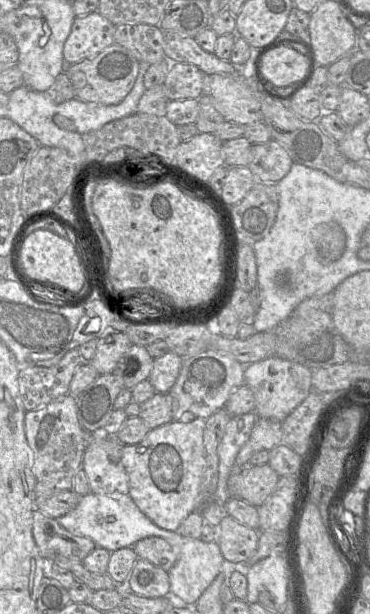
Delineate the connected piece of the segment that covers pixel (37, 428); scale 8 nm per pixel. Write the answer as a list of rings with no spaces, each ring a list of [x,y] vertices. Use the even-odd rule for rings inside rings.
[[[67,394],[39,409],[25,414],[25,431],[33,451],[33,474],[35,475],[36,508],[38,501],[46,501],[60,491],[71,491],[76,473],[82,469],[84,453],[90,440],[81,426],[76,398]]]

